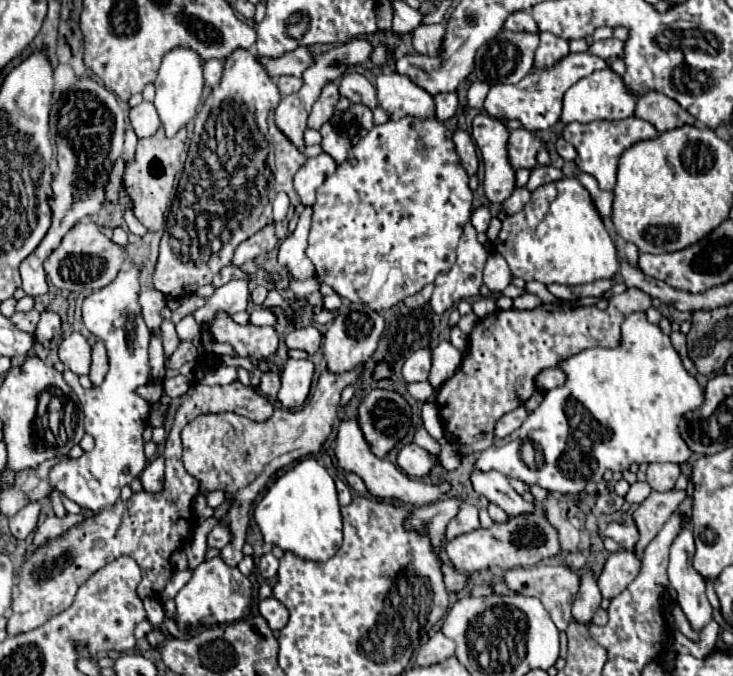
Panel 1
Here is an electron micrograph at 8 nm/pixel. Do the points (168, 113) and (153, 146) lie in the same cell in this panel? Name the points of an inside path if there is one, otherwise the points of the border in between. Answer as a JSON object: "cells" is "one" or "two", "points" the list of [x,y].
{"cells":"two","points":[[162,128],[165,130],[165,135],[168,136],[168,138],[173,138],[181,129]]}

